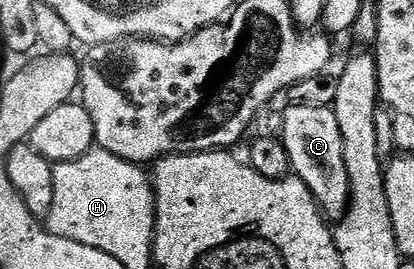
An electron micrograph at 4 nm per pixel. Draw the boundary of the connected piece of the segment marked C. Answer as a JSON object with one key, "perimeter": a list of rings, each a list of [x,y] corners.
{"perimeter":[[[288,105],[282,113],[284,124],[281,141],[287,158],[291,161],[294,177],[299,178],[310,188],[324,215],[341,216],[347,211],[351,185],[349,176],[345,172],[345,156],[341,152],[341,128],[337,128],[334,109],[329,106],[301,108]]]}

